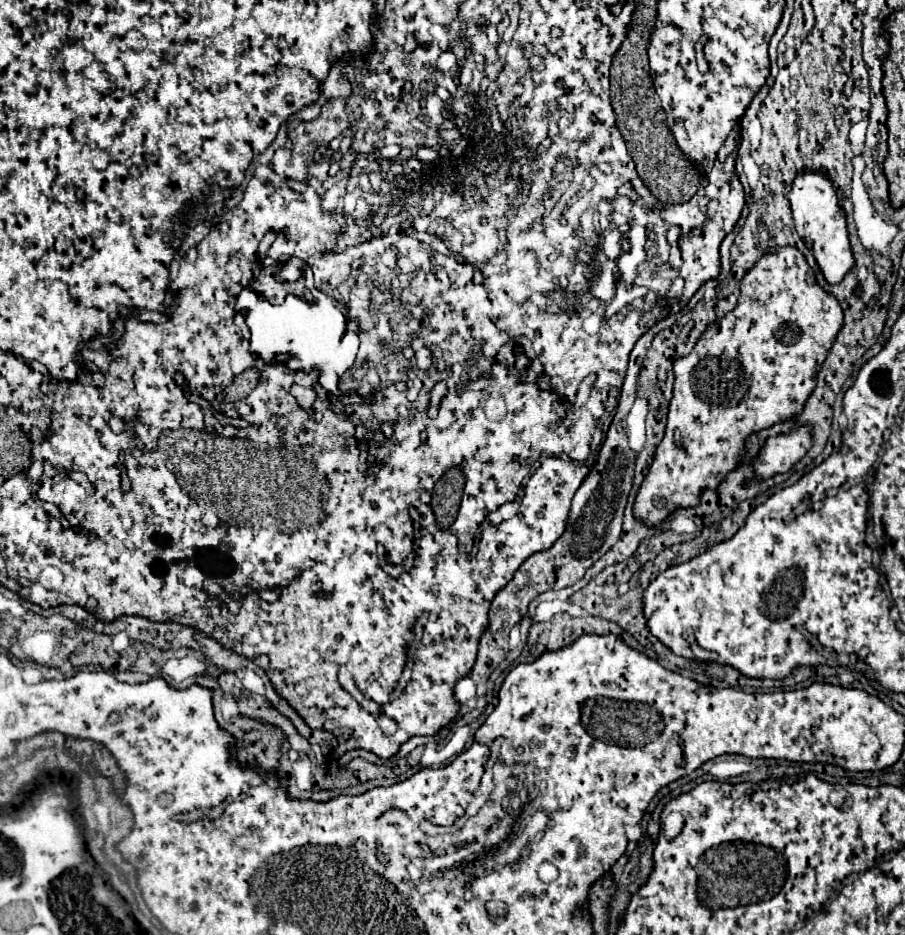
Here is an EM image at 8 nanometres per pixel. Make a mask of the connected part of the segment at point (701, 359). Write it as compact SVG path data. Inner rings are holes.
M788 245L774 253L764 253L742 277L736 307L718 319L714 329L708 329L706 335L698 339L692 353L674 361L676 381L668 407L666 435L658 445L654 463L644 477L642 487L638 489L634 517L646 527L656 527L676 509L696 507L700 491L704 487L716 489L724 475L738 465L738 453L750 433L796 417L816 387L816 373L824 363L840 325L842 309L838 301L818 285L802 251Z

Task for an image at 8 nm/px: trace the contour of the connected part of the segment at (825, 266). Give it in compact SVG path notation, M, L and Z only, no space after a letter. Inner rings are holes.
M806 169L796 175L792 189L788 193L788 201L794 215L796 231L804 239L806 247L814 253L826 281L840 283L842 277L854 267L854 257L850 249L850 235L846 229L846 213L838 203L832 179L826 171Z

